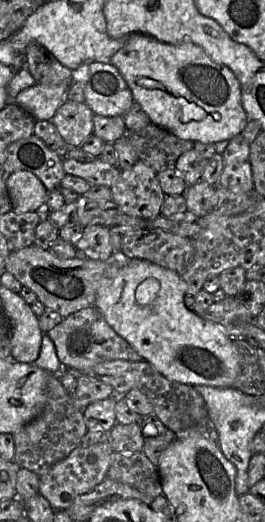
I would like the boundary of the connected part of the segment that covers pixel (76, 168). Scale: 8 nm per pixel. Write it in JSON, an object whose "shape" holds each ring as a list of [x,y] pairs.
{"shape":[[[69,156],[63,157],[63,168],[66,174],[83,178],[91,186],[104,185],[110,187],[120,176],[121,169],[99,159],[82,163]]]}

